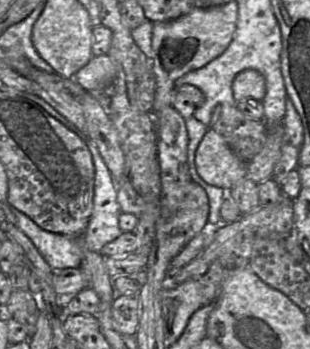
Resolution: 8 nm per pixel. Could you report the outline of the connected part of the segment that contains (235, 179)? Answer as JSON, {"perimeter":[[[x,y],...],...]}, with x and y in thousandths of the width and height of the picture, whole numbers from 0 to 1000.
{"perimeter":[[[674,364],[629,447],[635,493],[674,530],[739,547],[800,504],[797,467],[739,421],[716,387]]]}

